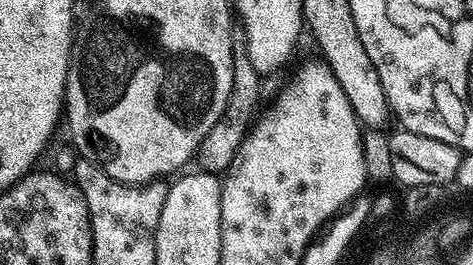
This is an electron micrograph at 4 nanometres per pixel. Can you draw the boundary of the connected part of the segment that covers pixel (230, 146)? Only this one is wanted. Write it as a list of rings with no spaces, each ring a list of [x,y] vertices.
[[[233,32],[232,58],[234,59],[234,83],[230,91],[230,99],[226,103],[226,107],[222,111],[218,123],[214,123],[214,127],[210,127],[210,131],[206,131],[206,139],[202,139],[202,143],[196,149],[194,158],[195,164],[200,164],[197,166],[203,172],[215,173],[217,175],[223,174],[230,167],[230,163],[234,159],[238,147],[244,141],[244,136],[246,136],[248,130],[254,124],[254,118],[258,113],[256,104],[260,101],[262,74],[254,71],[254,63],[250,63],[248,44],[243,32]]]

